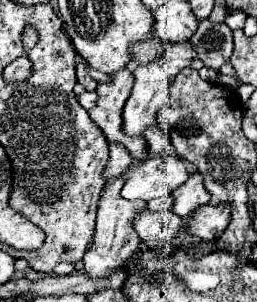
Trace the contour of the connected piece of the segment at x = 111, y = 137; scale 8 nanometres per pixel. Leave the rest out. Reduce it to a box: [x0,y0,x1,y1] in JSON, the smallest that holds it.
[88,66,144,158]

